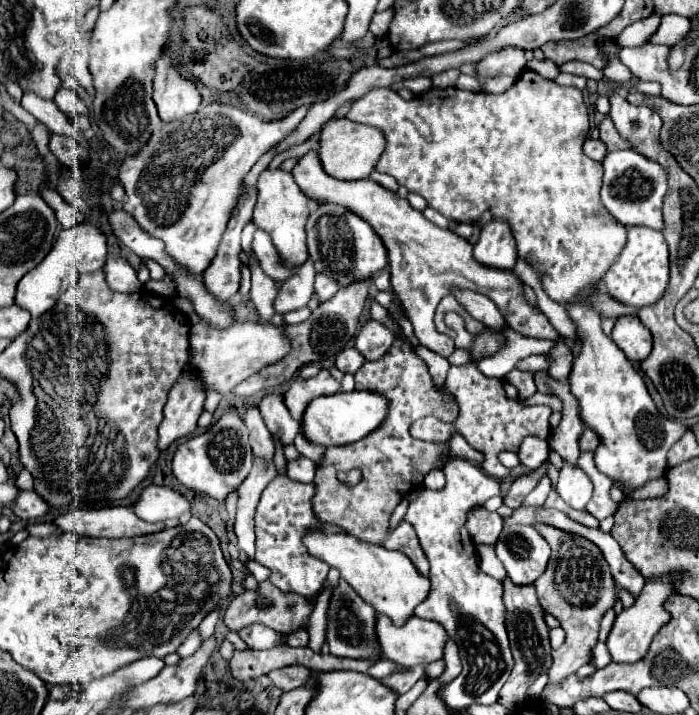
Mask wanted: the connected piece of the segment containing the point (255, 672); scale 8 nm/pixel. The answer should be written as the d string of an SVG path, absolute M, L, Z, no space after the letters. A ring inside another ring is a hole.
M274 647L274 649L266 649L266 651L254 651L254 649L246 649L246 651L234 651L234 657L230 659L230 669L232 669L232 675L240 681L248 681L252 677L260 677L260 675L266 675L270 673L272 669L280 669L280 667L286 667L286 665L304 665L308 667L310 671L338 671L338 669L350 669L350 671L360 671L360 673L368 673L368 669L376 663L378 659L340 659L340 657L334 657L334 655L320 655L320 653L314 653L312 649L308 647L300 647L300 649L294 649L294 647Z

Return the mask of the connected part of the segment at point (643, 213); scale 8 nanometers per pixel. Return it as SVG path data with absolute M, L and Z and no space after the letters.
M632 149L612 151L604 157L602 205L622 225L644 225L662 229L662 197L666 195L666 171Z

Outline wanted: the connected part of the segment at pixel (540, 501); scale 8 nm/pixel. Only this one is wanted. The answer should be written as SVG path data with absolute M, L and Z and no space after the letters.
M542 477L540 483L536 485L536 489L522 501L522 507L540 507L540 505L544 505L548 493L550 493L550 479Z

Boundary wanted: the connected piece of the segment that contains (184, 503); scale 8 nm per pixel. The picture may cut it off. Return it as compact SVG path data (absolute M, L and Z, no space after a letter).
M148 485L134 505L134 513L150 523L178 519L184 511L190 511L188 499L174 489L160 485Z

